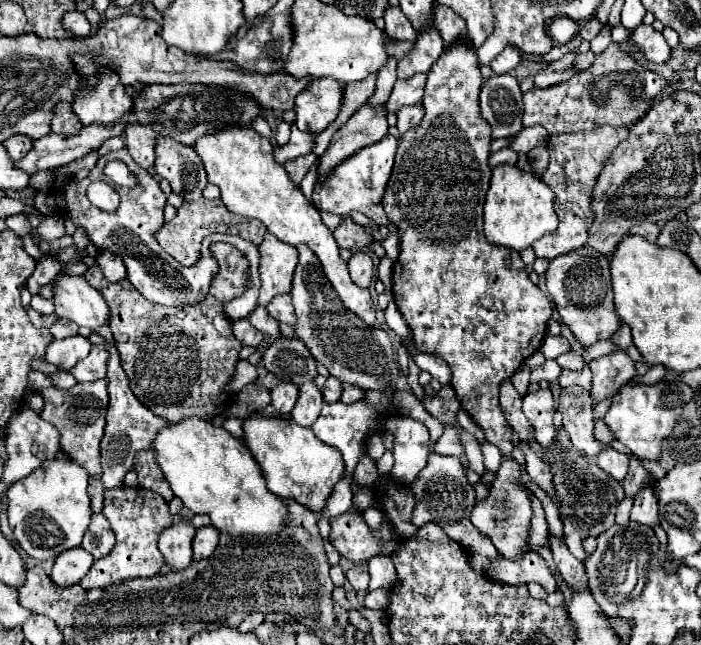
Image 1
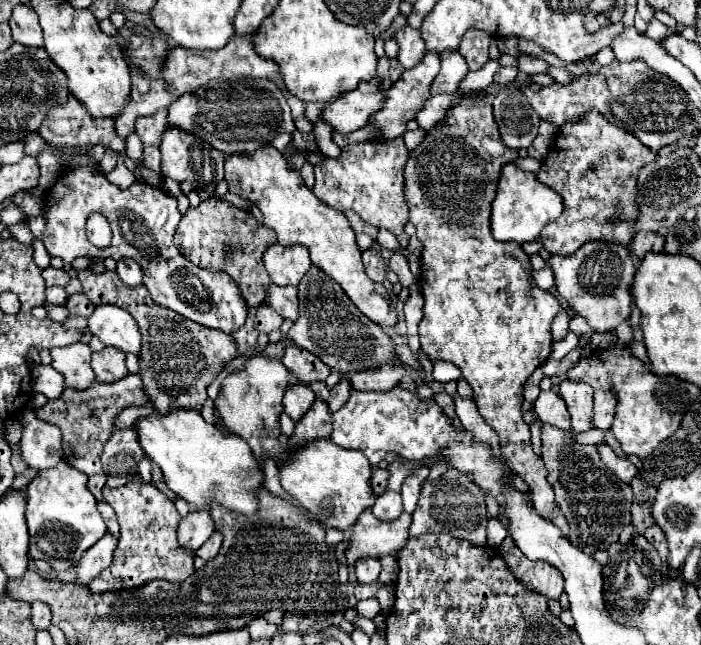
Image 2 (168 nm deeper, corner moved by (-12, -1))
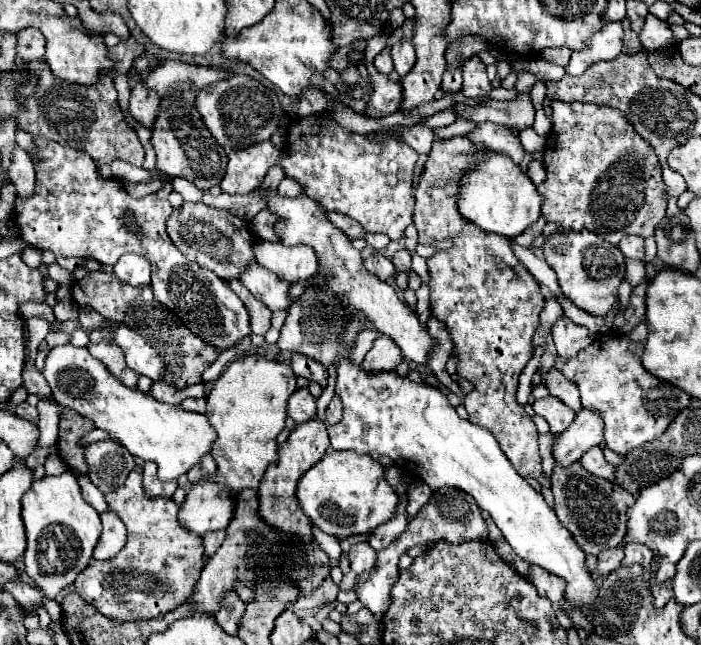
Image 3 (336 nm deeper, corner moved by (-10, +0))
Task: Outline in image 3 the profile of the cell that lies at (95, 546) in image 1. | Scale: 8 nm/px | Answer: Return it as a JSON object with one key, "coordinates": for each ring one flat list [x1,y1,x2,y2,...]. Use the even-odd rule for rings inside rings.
{"coordinates":[[70,470,70,472,76,476,84,500,86,500,90,506,94,506,98,512,108,510,108,504,106,504,106,500,104,500,104,494,90,482,90,478,88,478,88,476,80,476,76,470]]}

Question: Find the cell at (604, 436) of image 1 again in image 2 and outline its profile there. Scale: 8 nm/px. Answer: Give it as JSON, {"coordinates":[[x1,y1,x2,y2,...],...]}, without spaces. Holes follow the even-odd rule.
{"coordinates":[[543,425,542,461,548,469,548,483,556,493,556,503,568,519,570,543,588,555,598,549,608,549,614,541,610,527,624,527,632,519,632,487,616,479,616,475,604,467,598,455,598,445,576,443,568,429,560,431,558,427]]}

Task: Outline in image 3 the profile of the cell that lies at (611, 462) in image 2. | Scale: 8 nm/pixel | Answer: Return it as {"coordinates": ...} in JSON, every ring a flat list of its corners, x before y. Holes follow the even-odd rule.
{"coordinates":[[598,446,590,448,578,462,580,462,582,468,588,470,590,474,594,474,594,476,598,476,598,478,614,480,614,470,616,470,616,468,606,462,606,458,604,458,604,454,602,454,602,450,600,450]]}

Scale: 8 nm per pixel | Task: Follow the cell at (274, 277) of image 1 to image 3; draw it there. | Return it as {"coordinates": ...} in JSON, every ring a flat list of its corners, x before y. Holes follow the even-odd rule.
{"coordinates":[[256,240,254,256,260,266,286,282,308,280,318,272,318,256,310,246,282,246,280,242]]}

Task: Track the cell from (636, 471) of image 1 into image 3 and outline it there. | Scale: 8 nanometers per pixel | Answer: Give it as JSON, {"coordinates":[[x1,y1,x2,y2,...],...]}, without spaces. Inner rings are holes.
{"coordinates":[[628,544,624,548,624,552,626,552,626,558,620,564,622,566,640,564,644,568,644,584,648,588,648,580,650,580,650,574,652,574,652,552,642,544]]}

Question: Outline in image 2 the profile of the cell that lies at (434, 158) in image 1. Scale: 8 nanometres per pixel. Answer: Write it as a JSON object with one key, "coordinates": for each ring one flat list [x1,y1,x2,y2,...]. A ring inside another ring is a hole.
{"coordinates":[[484,91,464,93,448,109,446,117,426,131,424,141,410,151,404,169,406,203,410,209,410,223,416,227,416,237,422,243,418,285,424,297,424,317,420,321,420,345,432,361,450,361,462,369,462,377,474,389,474,401,482,419,498,433,502,455,516,475,520,475,532,489,532,501,540,517,550,519,568,537,568,523,556,507,554,491,546,481,546,467,534,455,530,443,530,427,522,419,524,383,536,367,544,365,552,351,552,321,560,313,558,299,540,289,532,277,530,257,518,243,500,243,490,231,490,207,496,195,498,177,506,163,518,157,508,149,498,133,490,97]]}

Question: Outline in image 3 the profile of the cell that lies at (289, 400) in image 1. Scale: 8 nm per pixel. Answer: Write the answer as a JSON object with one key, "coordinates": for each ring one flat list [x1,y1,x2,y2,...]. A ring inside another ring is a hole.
{"coordinates":[[298,388,288,398,288,416,298,424,316,418,316,398,308,392,308,388]]}

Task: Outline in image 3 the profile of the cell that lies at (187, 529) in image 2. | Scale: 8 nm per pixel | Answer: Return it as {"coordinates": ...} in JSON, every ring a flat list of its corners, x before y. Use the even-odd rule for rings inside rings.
{"coordinates":[[244,356,234,360,214,382,206,398,206,418,218,438,212,446,216,474,206,476,192,486,180,508,178,520,184,528,204,536,210,530,222,530,234,514,234,500,244,488,258,490,270,464,278,462,278,434,286,422,286,402,296,390,296,374,284,362]]}

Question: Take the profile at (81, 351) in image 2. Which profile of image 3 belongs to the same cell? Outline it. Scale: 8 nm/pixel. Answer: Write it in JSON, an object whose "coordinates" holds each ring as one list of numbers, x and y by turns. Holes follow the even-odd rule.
{"coordinates":[[72,344,52,348,44,362,44,378,52,388,56,404,90,418,96,428,108,432,110,440,122,444,132,456,156,462,160,480,176,480,186,474,192,464,200,462,216,440,204,414,162,404,138,388,124,386,102,362,92,358,86,348,76,348]]}

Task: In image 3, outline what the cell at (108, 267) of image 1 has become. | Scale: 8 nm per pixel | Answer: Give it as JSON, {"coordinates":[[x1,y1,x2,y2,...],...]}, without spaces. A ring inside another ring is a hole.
{"coordinates":[[124,254,114,264,114,274,130,286,144,286,150,284,150,262,138,254]]}

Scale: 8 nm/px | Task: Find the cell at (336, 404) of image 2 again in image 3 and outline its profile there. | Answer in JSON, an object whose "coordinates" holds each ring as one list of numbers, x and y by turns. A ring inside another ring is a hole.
{"coordinates":[[334,396,326,410,326,424,332,426,332,424,338,424,340,420,342,420,342,402,338,396]]}

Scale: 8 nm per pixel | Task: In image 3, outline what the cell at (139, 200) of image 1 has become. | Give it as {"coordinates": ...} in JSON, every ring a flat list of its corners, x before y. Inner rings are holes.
{"coordinates":[[34,138,34,152,30,154,30,158,36,170,34,196,30,200,20,200,14,204,14,222,18,224,22,240,26,240,34,248,52,250,56,256,94,258,100,264,116,264,116,260,128,252,142,254,152,264,150,286,154,290,156,300,162,302,166,308,170,308,194,336,206,340,206,344,224,352,240,344,252,332,250,314,242,304,242,300,230,290,226,280,218,278,214,272,206,268,200,268,196,262,190,262,168,238,166,220,172,214,172,206,168,200,160,200,156,198,156,194,144,198,132,198,124,190,120,180,104,178,88,154,80,150,76,152,70,146,62,146,46,138]]}

